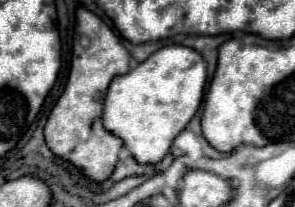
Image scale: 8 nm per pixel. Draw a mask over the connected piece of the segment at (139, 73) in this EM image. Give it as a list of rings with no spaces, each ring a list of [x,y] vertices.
[[[170,44],[150,54],[128,74],[116,76],[104,98],[104,128],[124,140],[140,164],[156,164],[170,150],[172,138],[196,114],[206,84],[206,62],[194,48]]]

